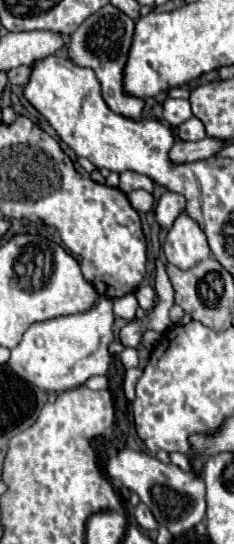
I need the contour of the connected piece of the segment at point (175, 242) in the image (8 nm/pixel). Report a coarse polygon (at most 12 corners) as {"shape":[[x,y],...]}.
{"shape":[[186,213],[168,231],[164,253],[174,267],[192,269],[210,257],[198,223]]}

